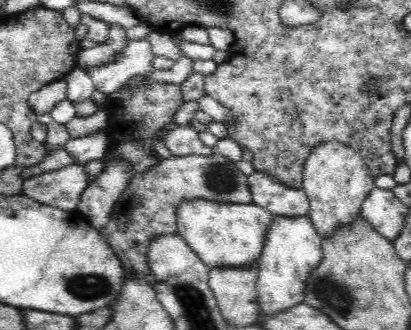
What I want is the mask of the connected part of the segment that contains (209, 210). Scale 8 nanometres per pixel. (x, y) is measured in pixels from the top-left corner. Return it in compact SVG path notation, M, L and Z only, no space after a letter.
M203 197L182 199L176 207L177 232L187 241L196 255L210 267L241 267L257 264L262 253L266 229L272 214L256 204L236 204L212 201Z

